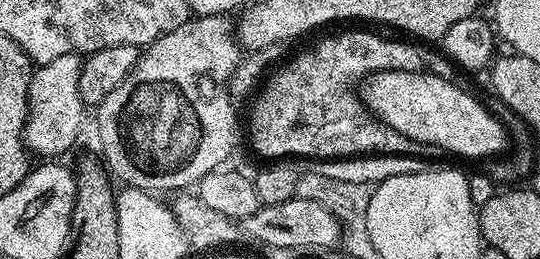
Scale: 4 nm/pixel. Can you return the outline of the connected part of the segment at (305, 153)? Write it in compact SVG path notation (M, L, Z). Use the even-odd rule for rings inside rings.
M367 27L348 29L351 29L348 33L327 37L312 49L297 54L264 80L253 98L255 106L247 121L247 133L257 156L267 157L263 159L347 158L366 154L424 156L424 145L393 131L393 127L374 115L343 117L339 125L335 125L335 120L346 109L353 108L355 101L357 105L357 86L371 74L385 71L417 73L424 68L418 44L407 39L390 41L379 34L382 32Z

